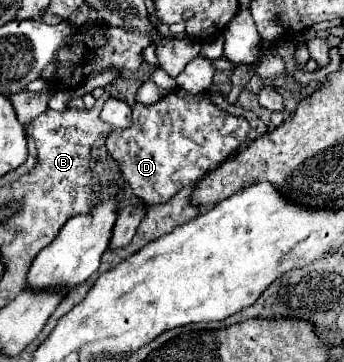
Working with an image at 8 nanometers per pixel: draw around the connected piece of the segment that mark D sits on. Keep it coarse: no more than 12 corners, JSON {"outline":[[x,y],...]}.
{"outline":[[177,88],[133,106],[109,156],[153,206],[245,144],[249,122]]}

